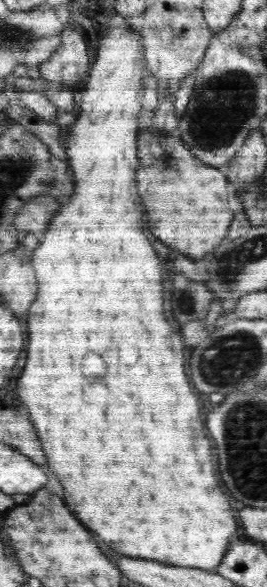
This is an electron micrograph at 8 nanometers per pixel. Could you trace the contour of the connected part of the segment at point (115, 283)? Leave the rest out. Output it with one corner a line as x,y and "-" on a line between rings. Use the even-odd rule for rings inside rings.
121,24
119,28
113,28
103,44
99,46
99,54
92,65
92,69
87,73
86,83
82,89
82,101
80,104
79,116
68,130
64,145
67,153
68,166
75,176
74,189
67,199
61,201
55,216
49,221
45,232
39,238
39,246
31,253
33,271
38,283
38,293
36,299
31,304
27,314
27,330
29,332
29,344
27,344
27,360
23,366
23,372
17,382
17,394
21,402
29,408
29,414
33,416
33,426
37,428
37,434
43,444
43,452
47,458
47,466
51,472
57,476
57,480
63,484
65,490
65,504
77,514
77,518
91,528
111,550
117,550
125,556
139,556
147,560
157,560
157,562
167,562
171,566
189,566
189,568
213,571
220,566
220,560
224,558
228,551
229,542
237,534
237,520
235,514
231,512
229,500
225,492
219,488
219,482
215,478
213,462
211,462
211,440
203,438
205,436
205,426
203,420
199,418
199,404
197,396
191,392
191,384
185,376
185,362
181,348
177,350
177,342
169,342
169,336
173,336
173,328
169,326
165,316
165,296
163,296
163,282
161,282
161,266
159,258
153,252
151,242
147,240
143,232
143,206
141,198
137,194
137,168
139,168
139,156
137,144
137,134
139,128
139,98
137,92
141,90
141,78
143,70
139,70
137,64
137,50
141,46
142,36
137,32
129,30
127,24
-
87,354
99,354
105,358
107,372
105,374
115,374
115,376
99,376
93,378
93,382
77,382
83,380
83,356

